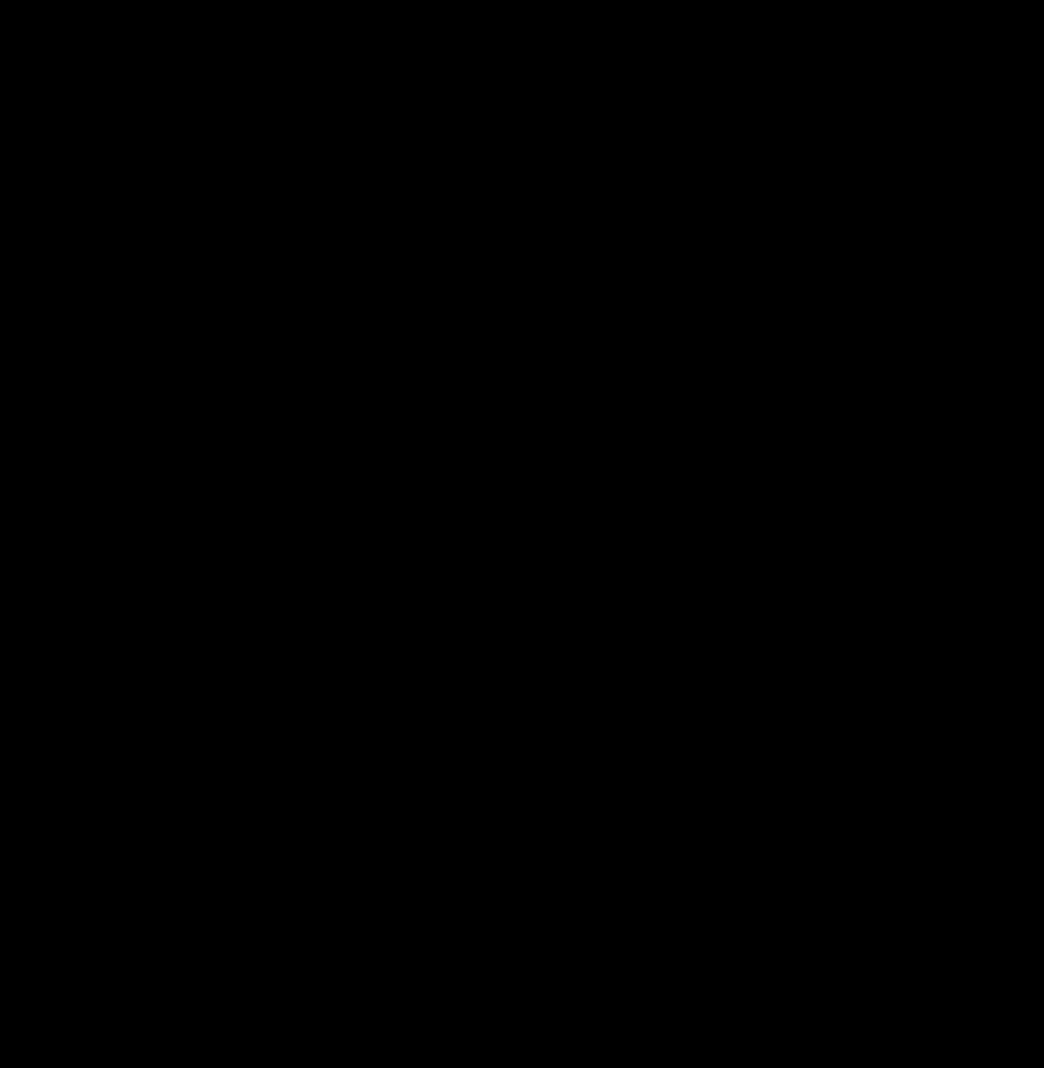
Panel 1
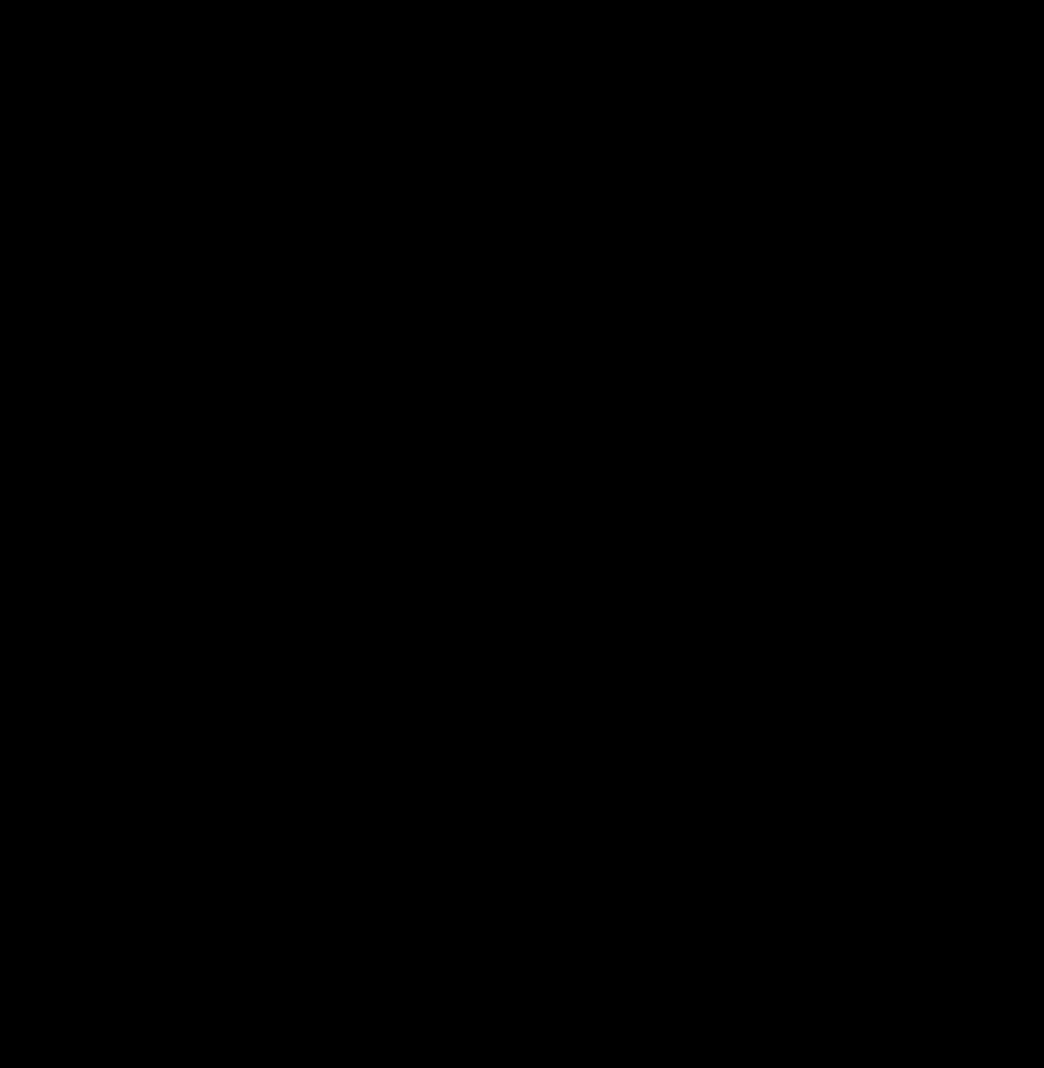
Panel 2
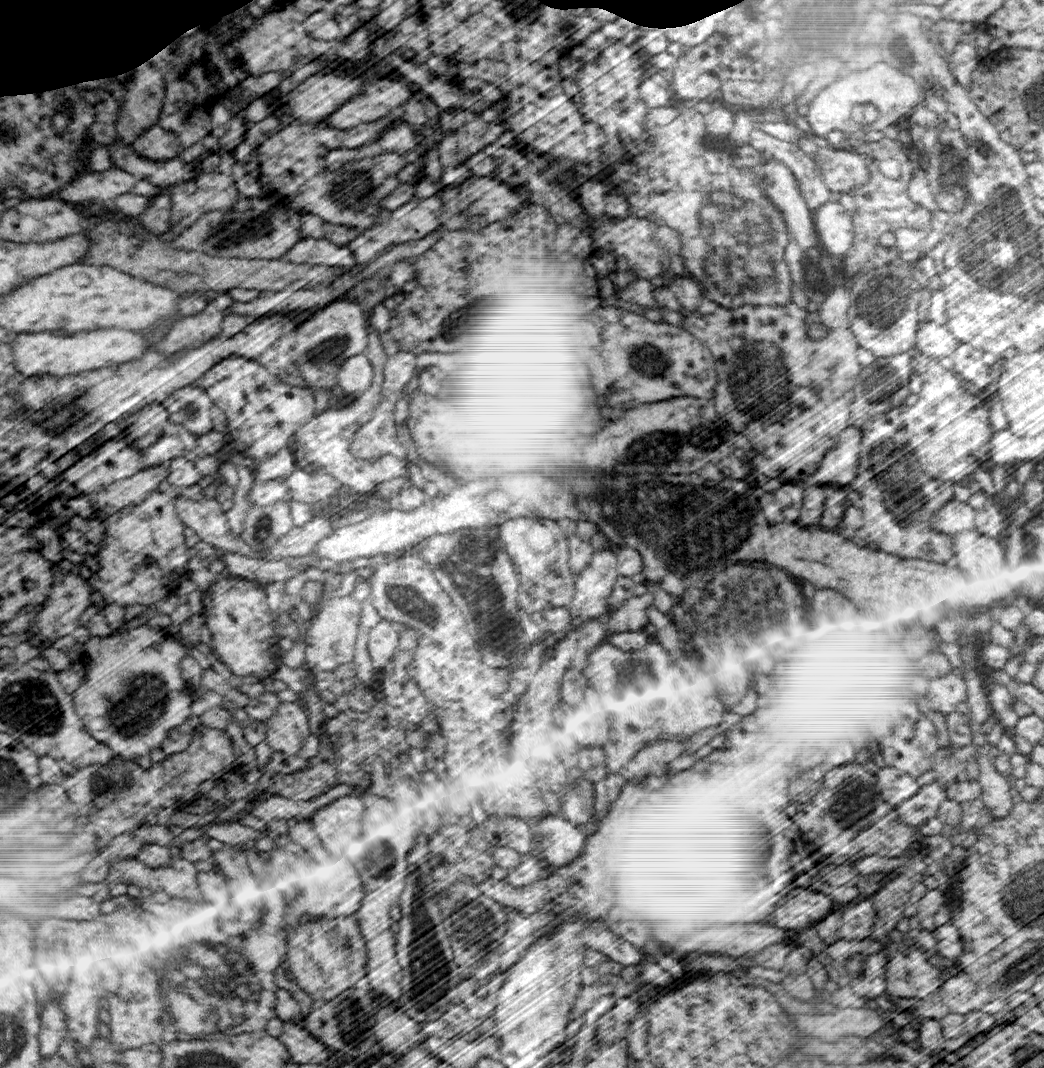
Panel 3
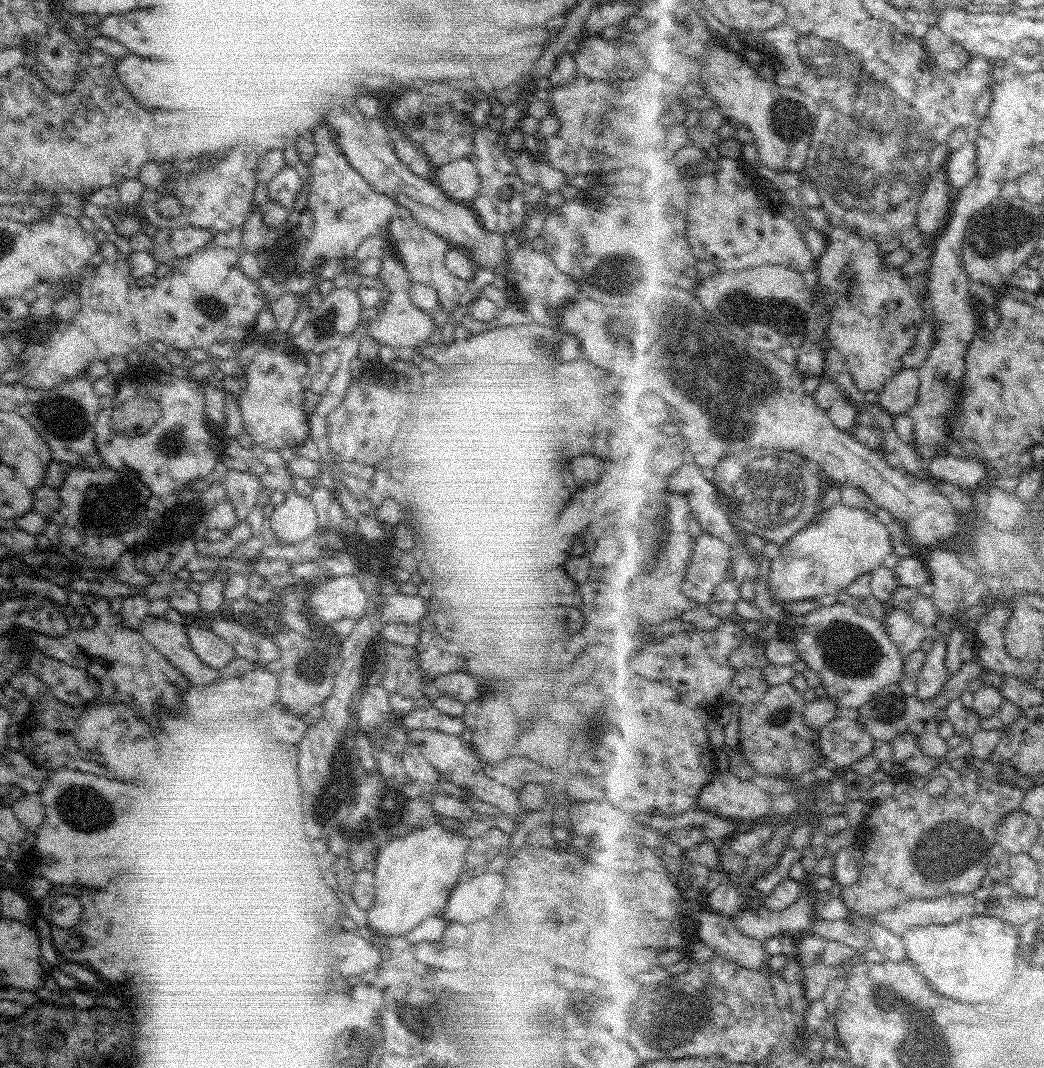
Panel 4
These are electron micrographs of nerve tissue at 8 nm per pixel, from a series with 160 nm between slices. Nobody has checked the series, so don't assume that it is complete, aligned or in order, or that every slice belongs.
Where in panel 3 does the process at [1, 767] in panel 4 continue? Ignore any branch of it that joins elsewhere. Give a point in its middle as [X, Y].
[146, 1058]

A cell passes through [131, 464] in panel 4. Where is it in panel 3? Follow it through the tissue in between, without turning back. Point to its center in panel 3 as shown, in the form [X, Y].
[134, 693]

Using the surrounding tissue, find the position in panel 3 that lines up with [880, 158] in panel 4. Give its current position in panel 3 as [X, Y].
[751, 255]

